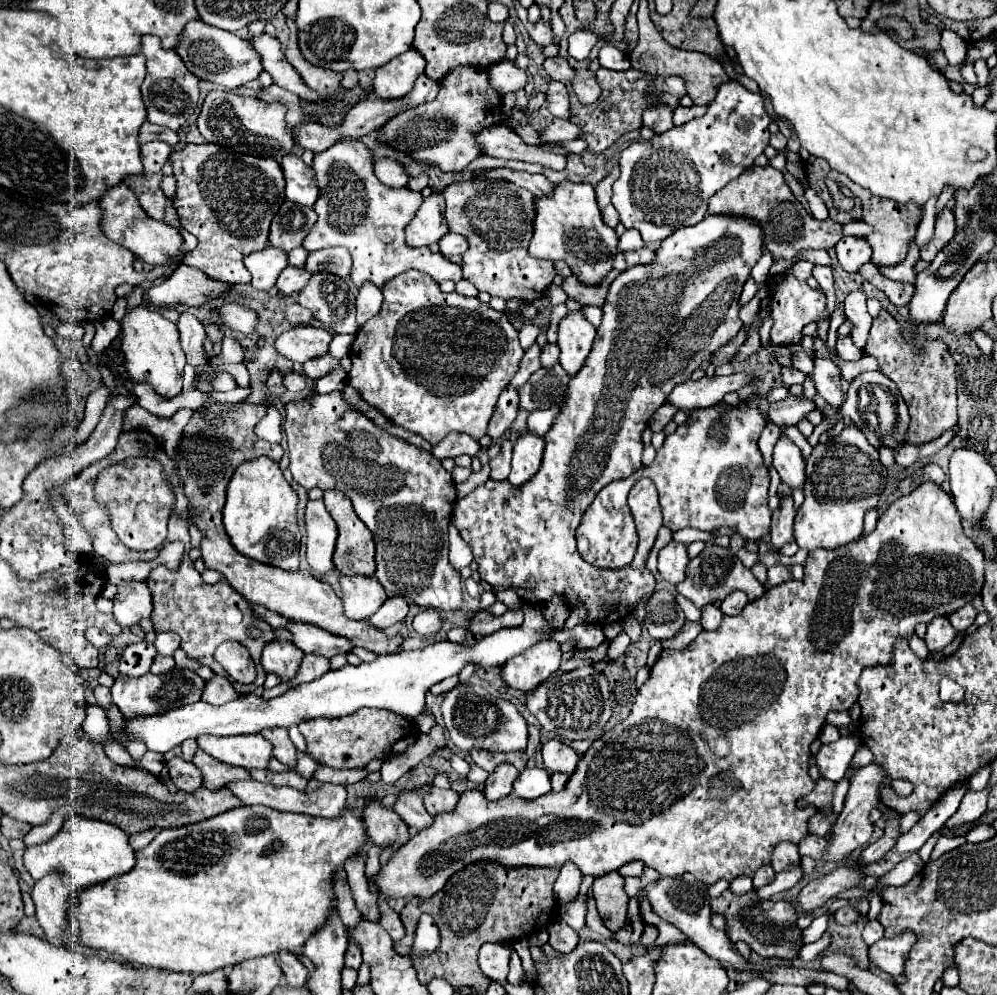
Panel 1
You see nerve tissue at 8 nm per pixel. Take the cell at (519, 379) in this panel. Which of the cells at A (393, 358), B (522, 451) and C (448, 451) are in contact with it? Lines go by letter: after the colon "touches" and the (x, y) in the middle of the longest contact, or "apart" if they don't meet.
A: touches (517, 369)
B: apart
C: apart

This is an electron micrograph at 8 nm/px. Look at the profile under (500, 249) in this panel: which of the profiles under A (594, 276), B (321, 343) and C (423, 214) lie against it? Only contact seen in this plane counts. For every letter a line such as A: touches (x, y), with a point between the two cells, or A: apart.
A: touches (532, 236)
B: apart
C: touches (442, 213)

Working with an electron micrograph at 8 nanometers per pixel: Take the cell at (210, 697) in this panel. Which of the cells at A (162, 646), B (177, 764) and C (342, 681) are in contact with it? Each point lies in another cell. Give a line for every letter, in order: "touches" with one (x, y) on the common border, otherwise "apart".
A: apart
B: apart
C: touches (221, 703)

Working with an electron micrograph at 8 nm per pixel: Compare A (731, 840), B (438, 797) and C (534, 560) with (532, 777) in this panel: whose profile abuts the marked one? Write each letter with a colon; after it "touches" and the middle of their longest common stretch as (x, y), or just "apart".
A: touches (530, 799)
B: apart
C: apart

